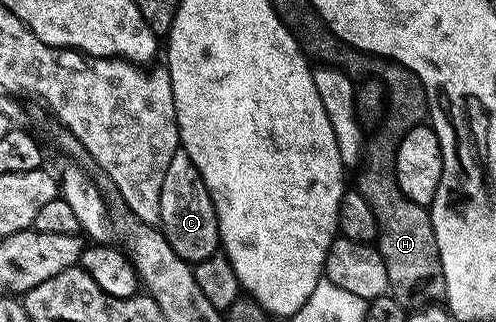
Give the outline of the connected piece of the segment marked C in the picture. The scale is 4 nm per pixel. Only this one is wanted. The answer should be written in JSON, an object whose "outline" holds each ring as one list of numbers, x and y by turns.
{"outline":[[178,149,171,157,171,165,167,165,160,209,159,225,165,232,171,249,175,249,175,253,179,253,179,257,183,257,186,263,196,265,207,257,218,254,221,234,217,224,217,210,199,169,195,169,195,161,191,161,191,157,183,149]]}

